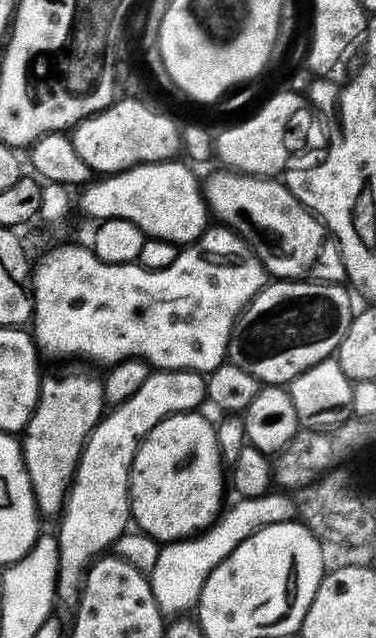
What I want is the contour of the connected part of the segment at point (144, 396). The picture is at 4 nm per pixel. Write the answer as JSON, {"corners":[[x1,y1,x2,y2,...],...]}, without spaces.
{"corners":[[154,370,140,384,139,390,132,392,128,400,119,406,113,407,102,415,95,424,94,430,87,436,83,446,82,455,79,457,70,490,66,494,64,509,61,511,62,523,58,526,56,537,58,540,58,592,57,601,69,608,77,607,78,596,82,592,82,579,86,577,87,569,95,558,105,555,106,550,126,530,126,525,131,525,130,516,130,469,139,444,148,436,158,422,163,422,173,414,188,414,199,409,201,402,207,401,206,378,196,370]]}

